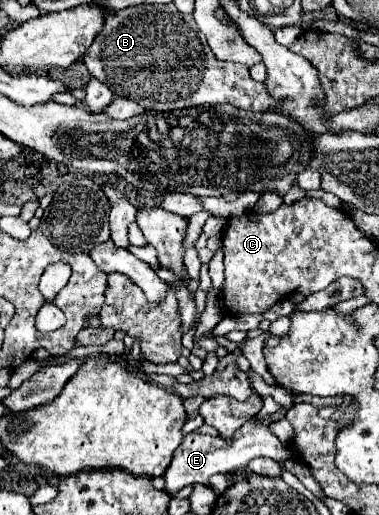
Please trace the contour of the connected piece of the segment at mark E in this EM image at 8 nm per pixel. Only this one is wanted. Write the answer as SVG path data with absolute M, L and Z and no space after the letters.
M253 418L249 422L245 422L245 426L241 426L233 434L233 438L221 438L221 436L213 438L213 436L203 436L199 432L191 432L183 438L181 446L175 450L173 464L169 466L169 470L163 476L165 492L175 494L177 490L181 490L189 484L195 484L195 482L205 484L213 474L239 472L257 456L267 456L267 458L275 460L277 464L285 464L291 458L291 452L287 446L283 446L283 442L279 442L279 438L267 426L257 426L253 422Z

